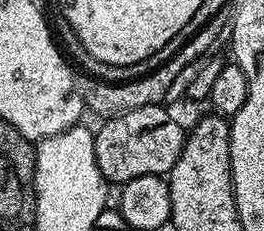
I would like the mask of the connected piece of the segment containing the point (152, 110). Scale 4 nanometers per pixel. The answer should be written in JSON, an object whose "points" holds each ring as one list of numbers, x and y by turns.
{"points":[[163,106,137,108,137,112,106,119,100,126,103,127,94,131,95,155,108,183,124,184,150,174,170,175,181,156,185,126,183,130,182,124]]}

